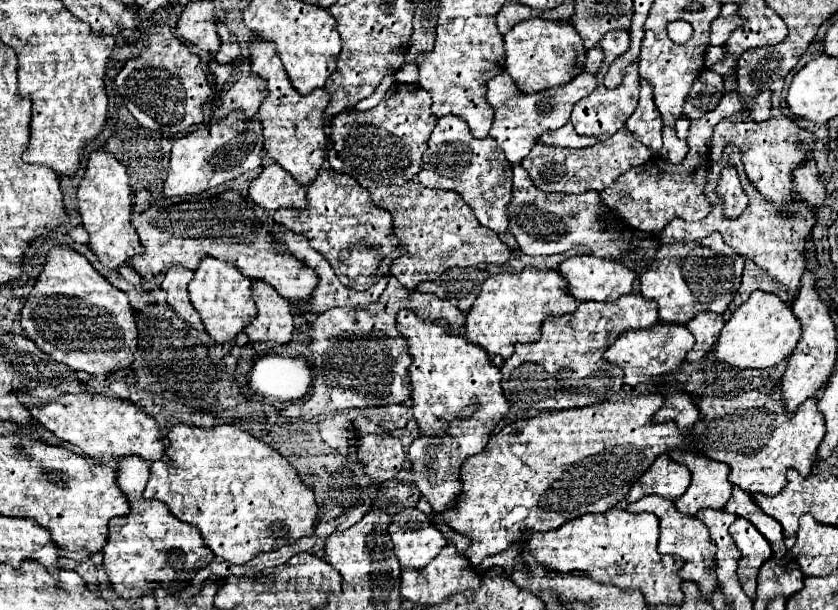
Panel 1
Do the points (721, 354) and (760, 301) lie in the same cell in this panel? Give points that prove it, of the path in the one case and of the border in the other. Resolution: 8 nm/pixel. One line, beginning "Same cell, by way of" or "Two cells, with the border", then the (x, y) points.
Same cell, by way of (762, 314)

